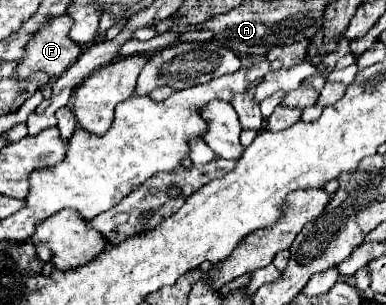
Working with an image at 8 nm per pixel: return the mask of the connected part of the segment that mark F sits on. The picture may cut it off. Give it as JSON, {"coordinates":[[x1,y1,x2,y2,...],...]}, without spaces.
{"coordinates":[[59,16,37,32,37,36,27,44,27,52,19,64,17,72,21,80,33,72,45,72,51,78,57,78,77,62,83,50,75,40,71,40,71,26,73,22,69,16]]}

